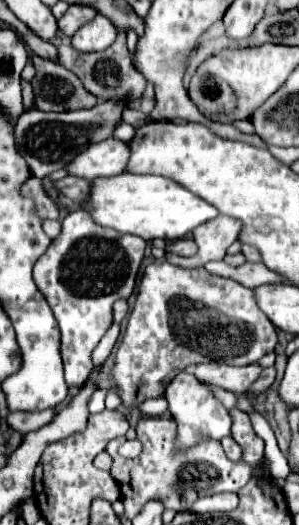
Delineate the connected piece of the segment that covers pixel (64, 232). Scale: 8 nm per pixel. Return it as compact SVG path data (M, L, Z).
M75 210L65 216L59 236L35 262L35 284L47 302L51 302L51 310L61 328L61 356L69 386L81 388L87 382L93 370L91 354L113 324L113 302L131 296L143 252L143 238L103 228L87 212Z

